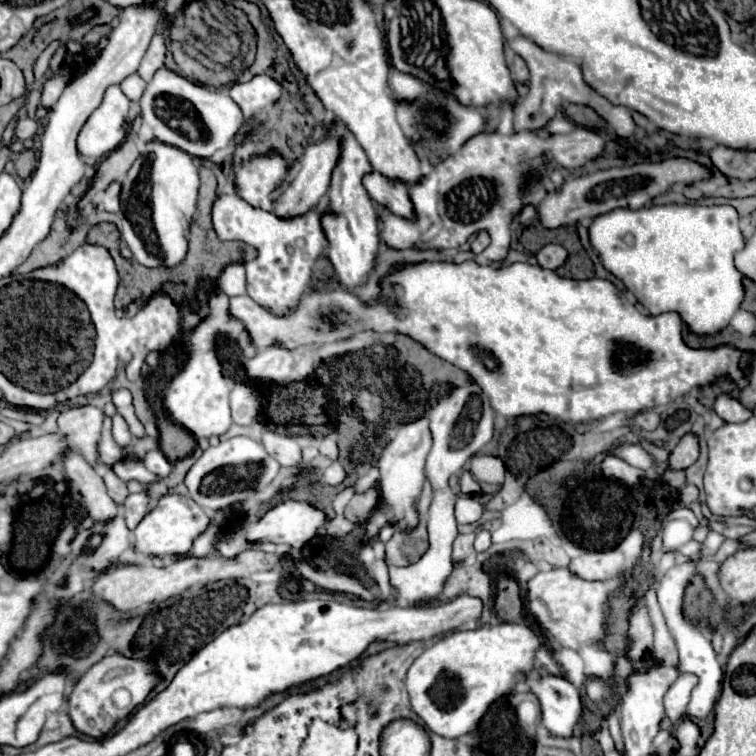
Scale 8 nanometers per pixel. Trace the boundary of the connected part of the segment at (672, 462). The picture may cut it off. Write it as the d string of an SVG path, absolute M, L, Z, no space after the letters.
M686 434L668 458L668 470L686 470L698 460L698 440L694 434Z

